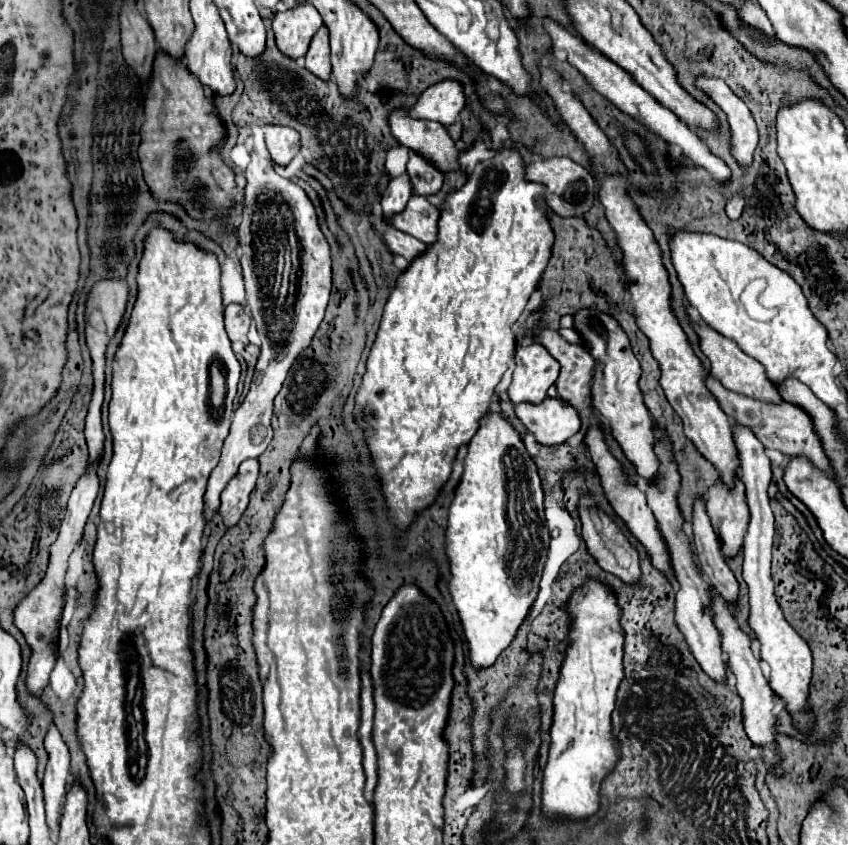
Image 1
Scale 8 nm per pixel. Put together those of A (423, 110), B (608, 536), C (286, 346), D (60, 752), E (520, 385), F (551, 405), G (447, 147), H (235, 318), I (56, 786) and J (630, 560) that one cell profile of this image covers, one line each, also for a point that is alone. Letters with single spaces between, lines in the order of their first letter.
A
B J
C
D I
E
F
G
H

